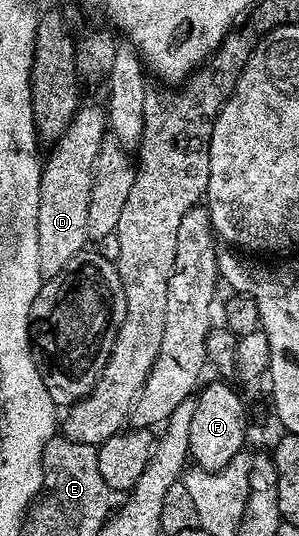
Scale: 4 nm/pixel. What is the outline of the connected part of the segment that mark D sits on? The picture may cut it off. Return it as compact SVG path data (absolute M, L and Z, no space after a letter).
M81 104L68 125L67 131L59 138L52 154L47 154L40 170L38 191L38 263L44 278L58 275L74 259L74 255L85 252L89 244L88 212L90 191L96 178L98 155L103 147L110 122L105 106Z

